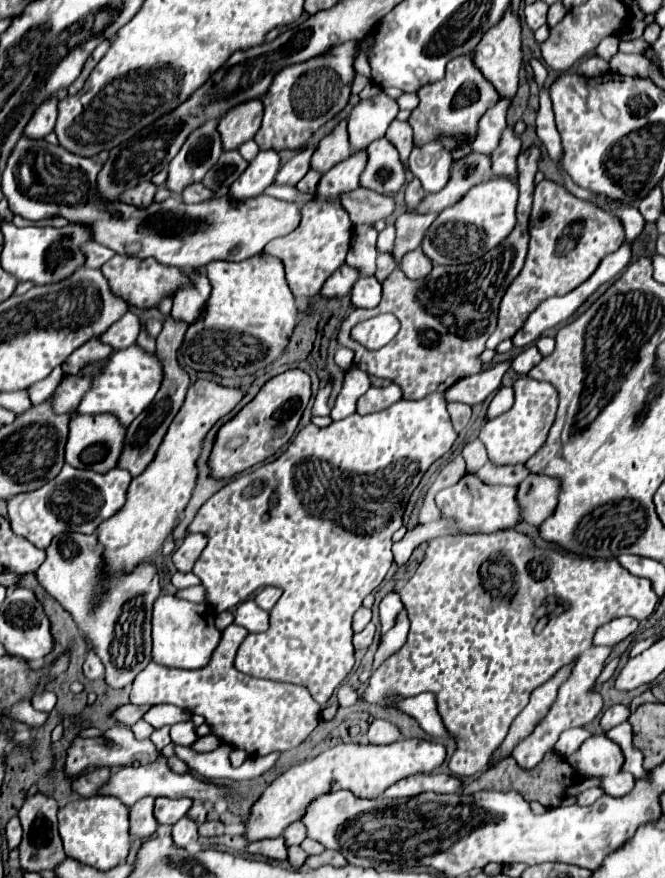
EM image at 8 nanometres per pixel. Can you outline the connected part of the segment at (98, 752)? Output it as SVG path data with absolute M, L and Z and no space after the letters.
M112 727L102 737L74 739L72 747L68 749L68 757L66 757L66 773L70 777L74 777L86 767L122 767L122 765L128 765L134 761L138 761L142 765L150 765L156 759L158 759L158 749L154 747L154 743L150 739L138 741L128 727Z

